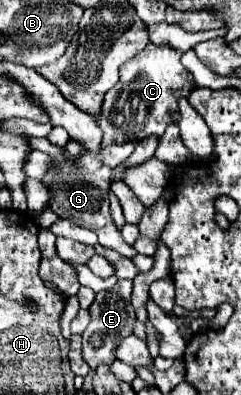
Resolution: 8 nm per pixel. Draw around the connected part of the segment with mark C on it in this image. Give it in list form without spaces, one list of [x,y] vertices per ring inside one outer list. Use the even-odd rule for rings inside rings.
[[[149,42],[137,56],[127,60],[121,68],[121,78],[119,86],[109,92],[109,102],[103,102],[103,112],[97,124],[103,128],[103,146],[109,144],[123,144],[127,140],[143,140],[147,136],[157,136],[161,138],[165,128],[173,122],[171,112],[177,110],[179,98],[187,98],[191,90],[197,88],[191,72],[187,72],[181,64],[181,50],[175,50],[167,44],[153,44]],[[125,104],[131,104],[131,116],[129,120],[123,122],[123,126],[117,126],[117,114],[125,114]]]

